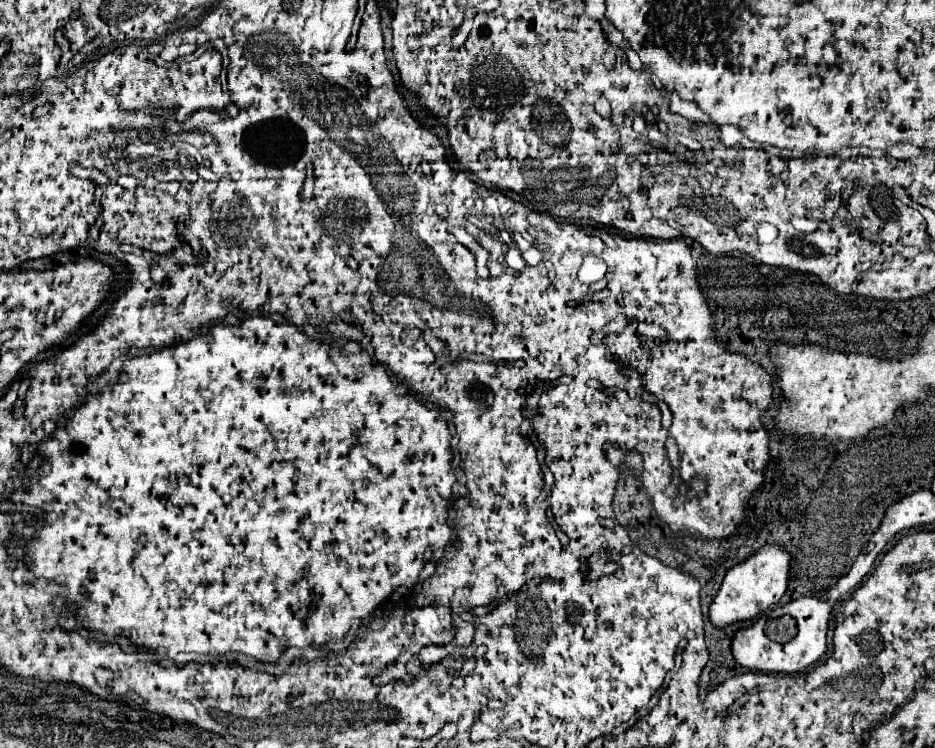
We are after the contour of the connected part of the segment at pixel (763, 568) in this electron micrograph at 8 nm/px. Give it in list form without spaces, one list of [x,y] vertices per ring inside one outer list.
[[[765,545],[761,551],[751,555],[747,561],[735,565],[723,579],[723,585],[709,605],[709,621],[717,629],[725,629],[733,623],[755,619],[769,605],[777,603],[785,589],[789,577],[789,553],[777,545]]]

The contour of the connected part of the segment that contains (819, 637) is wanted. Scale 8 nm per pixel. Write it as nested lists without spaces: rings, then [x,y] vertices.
[[[802,597],[778,606],[778,615],[763,615],[751,627],[735,633],[731,643],[733,657],[741,667],[751,671],[799,673],[827,653],[827,627],[831,611],[829,603],[818,597]]]

